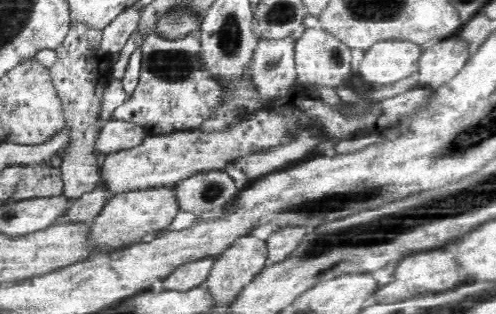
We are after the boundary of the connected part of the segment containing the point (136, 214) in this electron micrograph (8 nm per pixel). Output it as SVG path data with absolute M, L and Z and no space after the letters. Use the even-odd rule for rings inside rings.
M173 185L155 186L118 193L94 224L94 241L101 246L99 252L108 252L124 248L128 244L140 241L148 232L166 231L166 228L176 218L181 206L177 190Z

